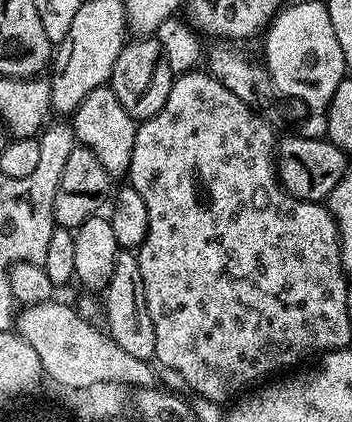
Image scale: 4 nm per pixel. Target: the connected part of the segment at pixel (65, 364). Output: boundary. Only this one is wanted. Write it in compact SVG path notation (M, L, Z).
M58 300L25 306L16 317L16 331L35 348L43 372L66 388L83 387L97 382L115 382L119 386L134 385L136 389L157 386L155 368L147 361L121 350L103 330L99 331L74 308Z

